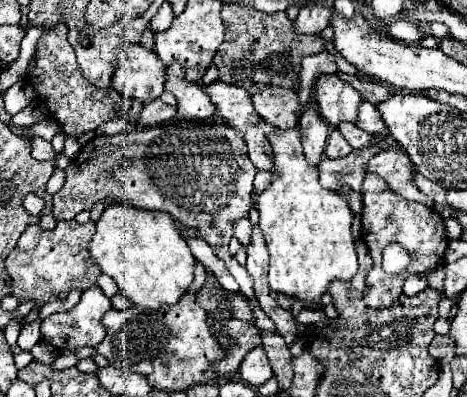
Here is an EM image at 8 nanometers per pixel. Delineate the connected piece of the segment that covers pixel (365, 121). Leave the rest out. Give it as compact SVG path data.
M362 101L360 103L360 109L358 109L358 121L356 125L372 135L378 135L378 133L384 133L386 131L386 125L382 121L382 117L378 115L378 109L376 105L368 103L368 101Z

